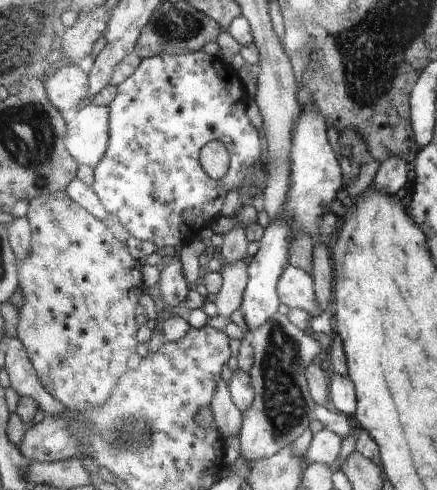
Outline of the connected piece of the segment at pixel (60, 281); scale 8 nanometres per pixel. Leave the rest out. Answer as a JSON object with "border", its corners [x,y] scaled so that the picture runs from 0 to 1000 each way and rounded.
{"border":[[[133,390],[128,396],[87,400],[69,412],[64,443],[76,469],[76,506],[73,518],[59,531],[46,535],[43,561],[57,622],[48,631],[48,655],[43,661],[43,688],[64,708],[69,731],[78,739],[85,761],[89,763],[101,788],[114,804],[137,814],[160,837],[201,837],[201,833],[233,829],[261,808],[261,796],[277,782],[279,767],[293,755],[293,735],[297,727],[316,714],[316,673],[325,665],[316,661],[316,629],[320,629],[320,600],[330,600],[330,563],[320,551],[323,533],[302,522],[297,506],[288,492],[272,490],[243,461],[236,449],[215,441],[204,427],[192,424],[178,410],[160,400],[156,390]]]}

